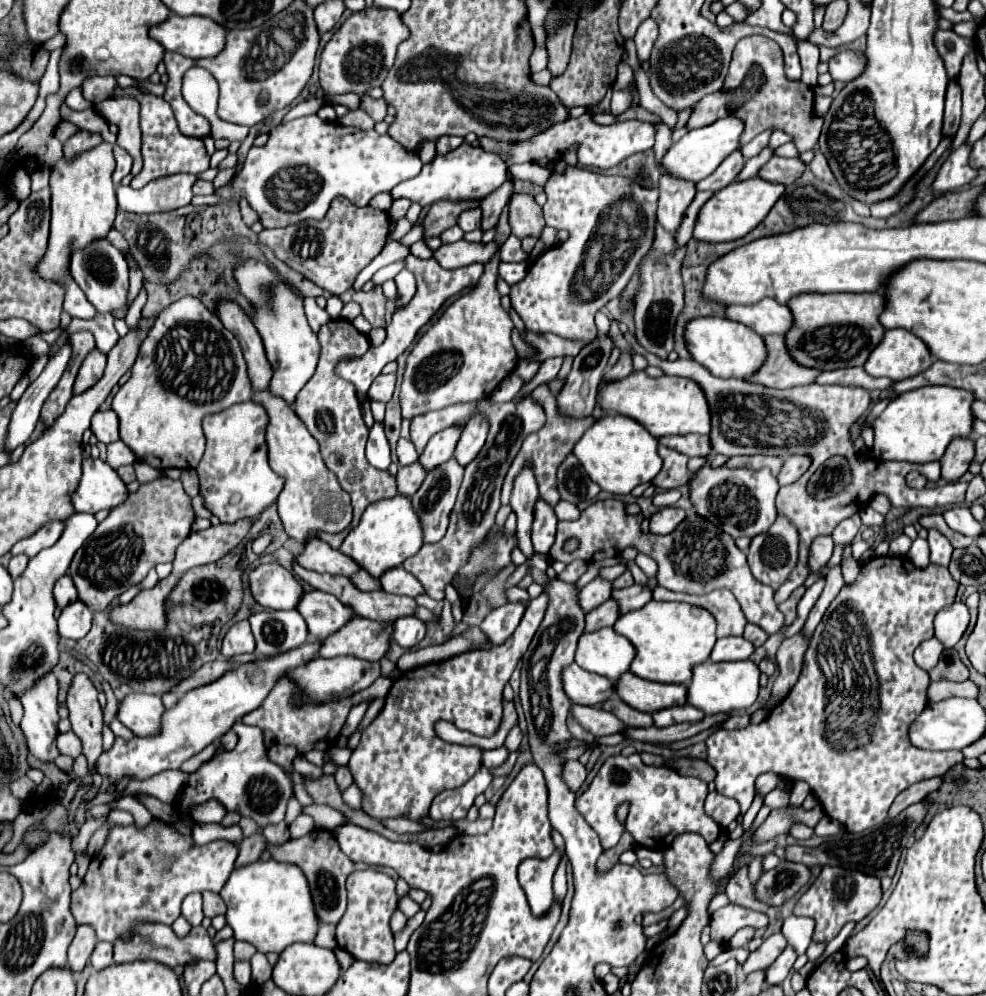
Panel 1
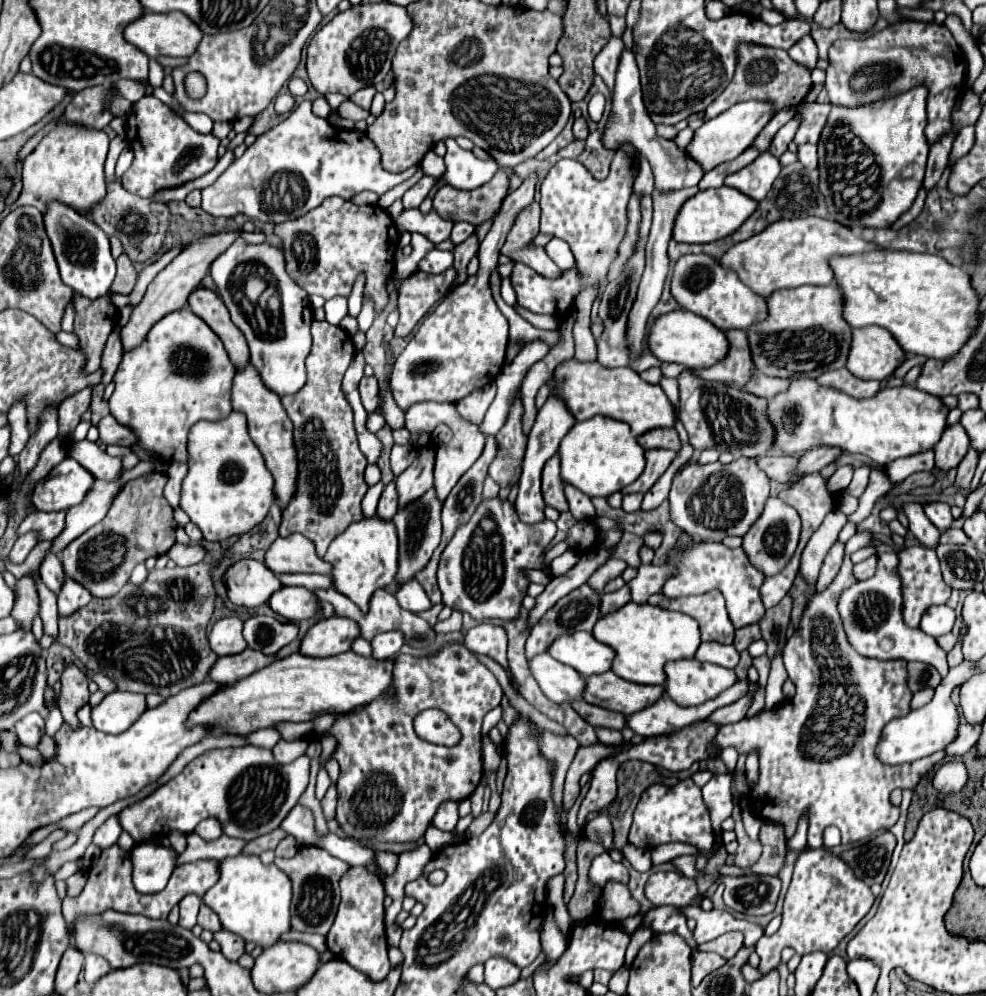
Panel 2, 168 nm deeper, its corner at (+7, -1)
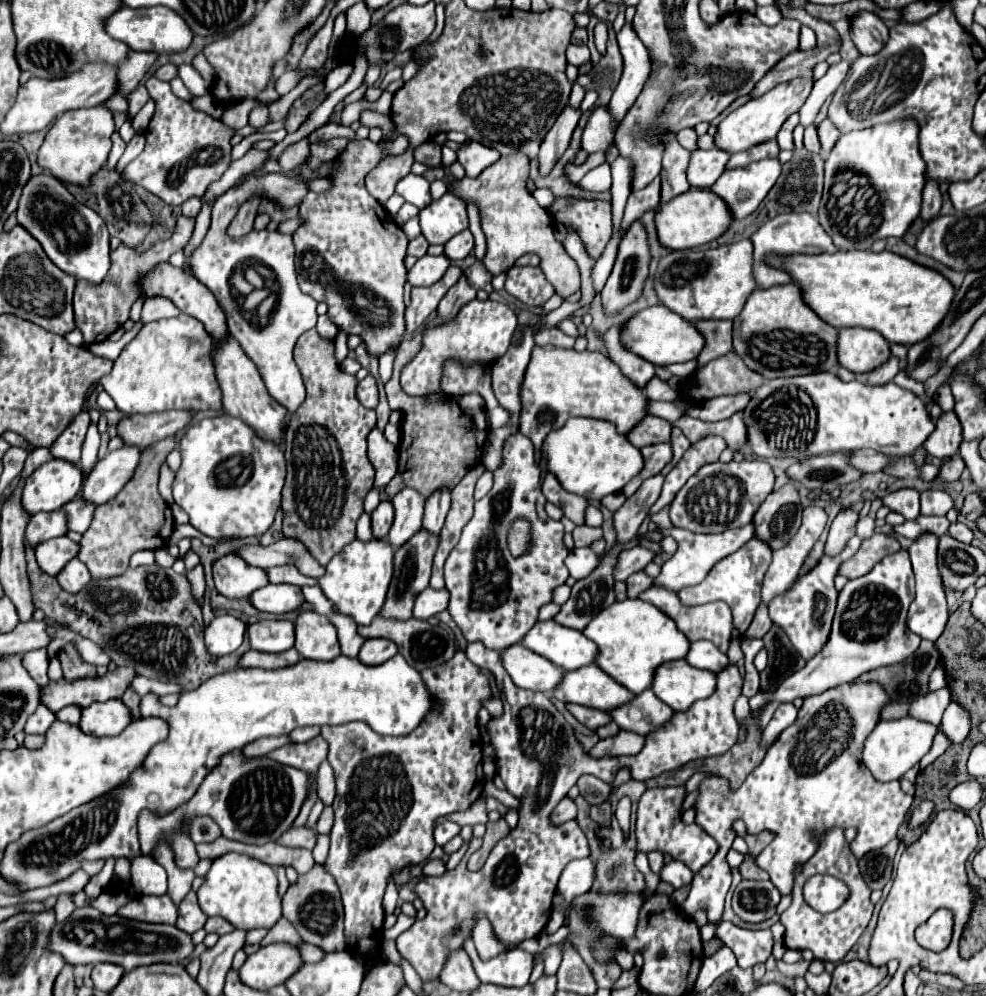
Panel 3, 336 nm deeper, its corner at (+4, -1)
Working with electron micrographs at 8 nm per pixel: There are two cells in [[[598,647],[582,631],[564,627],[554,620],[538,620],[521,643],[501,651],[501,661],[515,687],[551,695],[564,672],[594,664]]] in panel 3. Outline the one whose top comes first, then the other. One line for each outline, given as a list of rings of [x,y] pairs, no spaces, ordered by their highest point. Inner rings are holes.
[[[538,620],[522,639],[522,645],[561,667],[565,672],[594,664],[598,647],[582,631],[554,620]]]
[[[522,642],[506,647],[500,657],[515,687],[551,695],[564,676],[564,669],[532,653]]]

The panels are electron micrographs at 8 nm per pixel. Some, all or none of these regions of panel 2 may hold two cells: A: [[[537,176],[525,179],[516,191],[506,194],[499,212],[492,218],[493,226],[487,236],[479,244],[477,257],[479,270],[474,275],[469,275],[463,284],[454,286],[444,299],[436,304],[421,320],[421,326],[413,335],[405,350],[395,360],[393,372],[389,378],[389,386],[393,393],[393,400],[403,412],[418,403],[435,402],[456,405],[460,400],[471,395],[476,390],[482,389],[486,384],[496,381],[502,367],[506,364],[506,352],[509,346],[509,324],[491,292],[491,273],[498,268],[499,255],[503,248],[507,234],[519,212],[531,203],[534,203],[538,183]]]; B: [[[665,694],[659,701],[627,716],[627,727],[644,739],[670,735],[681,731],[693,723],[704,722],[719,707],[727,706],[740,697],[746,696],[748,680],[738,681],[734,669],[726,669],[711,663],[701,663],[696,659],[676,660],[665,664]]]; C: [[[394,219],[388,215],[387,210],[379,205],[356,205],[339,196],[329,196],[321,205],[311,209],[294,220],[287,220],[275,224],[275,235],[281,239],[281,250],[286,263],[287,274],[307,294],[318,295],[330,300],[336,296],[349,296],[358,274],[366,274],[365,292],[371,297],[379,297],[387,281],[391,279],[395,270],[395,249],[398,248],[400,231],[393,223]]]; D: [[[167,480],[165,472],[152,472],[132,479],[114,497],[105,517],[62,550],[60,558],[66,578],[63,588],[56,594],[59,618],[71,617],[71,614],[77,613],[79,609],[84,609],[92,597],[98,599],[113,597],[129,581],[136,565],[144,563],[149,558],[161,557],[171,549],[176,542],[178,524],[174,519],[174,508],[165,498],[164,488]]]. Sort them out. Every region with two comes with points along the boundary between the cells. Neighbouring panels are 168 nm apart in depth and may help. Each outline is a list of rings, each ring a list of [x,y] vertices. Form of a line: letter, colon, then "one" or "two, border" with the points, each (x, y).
A: one
B: two, border (738, 682), (732, 684), (717, 696), (691, 706), (681, 706), (665, 694)
C: one
D: two, border (66, 578), (69, 577), (77, 581), (92, 596)

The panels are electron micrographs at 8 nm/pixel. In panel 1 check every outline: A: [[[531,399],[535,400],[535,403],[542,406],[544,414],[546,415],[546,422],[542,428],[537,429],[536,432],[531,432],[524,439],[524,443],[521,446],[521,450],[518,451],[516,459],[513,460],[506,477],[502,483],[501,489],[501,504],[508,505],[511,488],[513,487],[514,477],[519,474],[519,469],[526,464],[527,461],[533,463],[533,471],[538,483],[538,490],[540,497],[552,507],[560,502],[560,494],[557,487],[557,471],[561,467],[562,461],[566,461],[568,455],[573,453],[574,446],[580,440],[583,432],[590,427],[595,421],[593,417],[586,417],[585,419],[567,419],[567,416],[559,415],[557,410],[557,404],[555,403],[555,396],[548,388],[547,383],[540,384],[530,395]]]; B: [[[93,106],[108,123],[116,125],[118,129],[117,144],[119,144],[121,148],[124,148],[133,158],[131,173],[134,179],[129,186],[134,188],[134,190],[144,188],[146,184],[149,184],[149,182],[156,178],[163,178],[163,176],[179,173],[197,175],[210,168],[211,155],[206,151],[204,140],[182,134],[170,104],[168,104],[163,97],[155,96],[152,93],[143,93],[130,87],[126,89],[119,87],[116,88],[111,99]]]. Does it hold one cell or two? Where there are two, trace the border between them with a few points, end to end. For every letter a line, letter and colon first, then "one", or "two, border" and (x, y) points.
A: one
B: two, border (113, 97), (124, 92), (133, 95), (140, 104), (138, 126), (142, 162), (135, 176)

